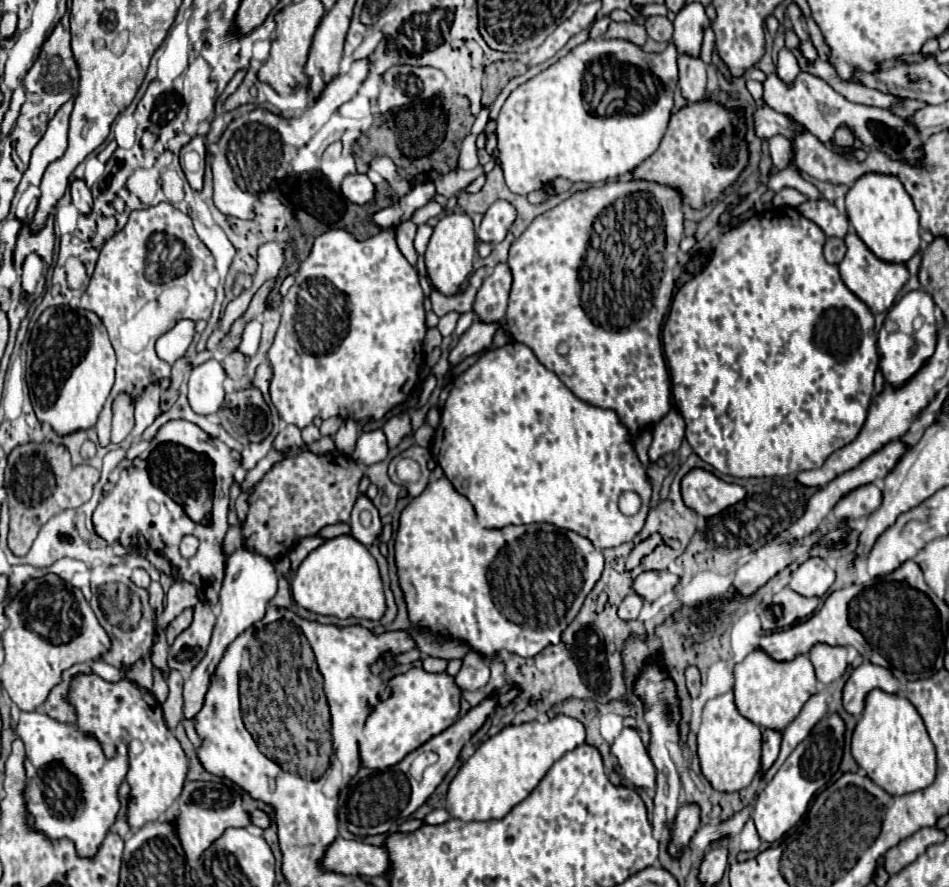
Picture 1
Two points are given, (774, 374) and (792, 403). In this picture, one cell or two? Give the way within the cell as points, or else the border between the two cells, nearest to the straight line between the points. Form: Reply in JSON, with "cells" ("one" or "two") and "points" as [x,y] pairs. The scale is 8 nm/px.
{"cells":"one","points":[[780,390]]}

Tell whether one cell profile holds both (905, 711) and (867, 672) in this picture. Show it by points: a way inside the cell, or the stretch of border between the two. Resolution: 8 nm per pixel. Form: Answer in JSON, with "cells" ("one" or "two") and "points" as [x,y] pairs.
{"cells":"two","points":[[858,721],[863,715],[865,700],[869,692],[879,689],[887,692],[887,694],[903,694]]}

